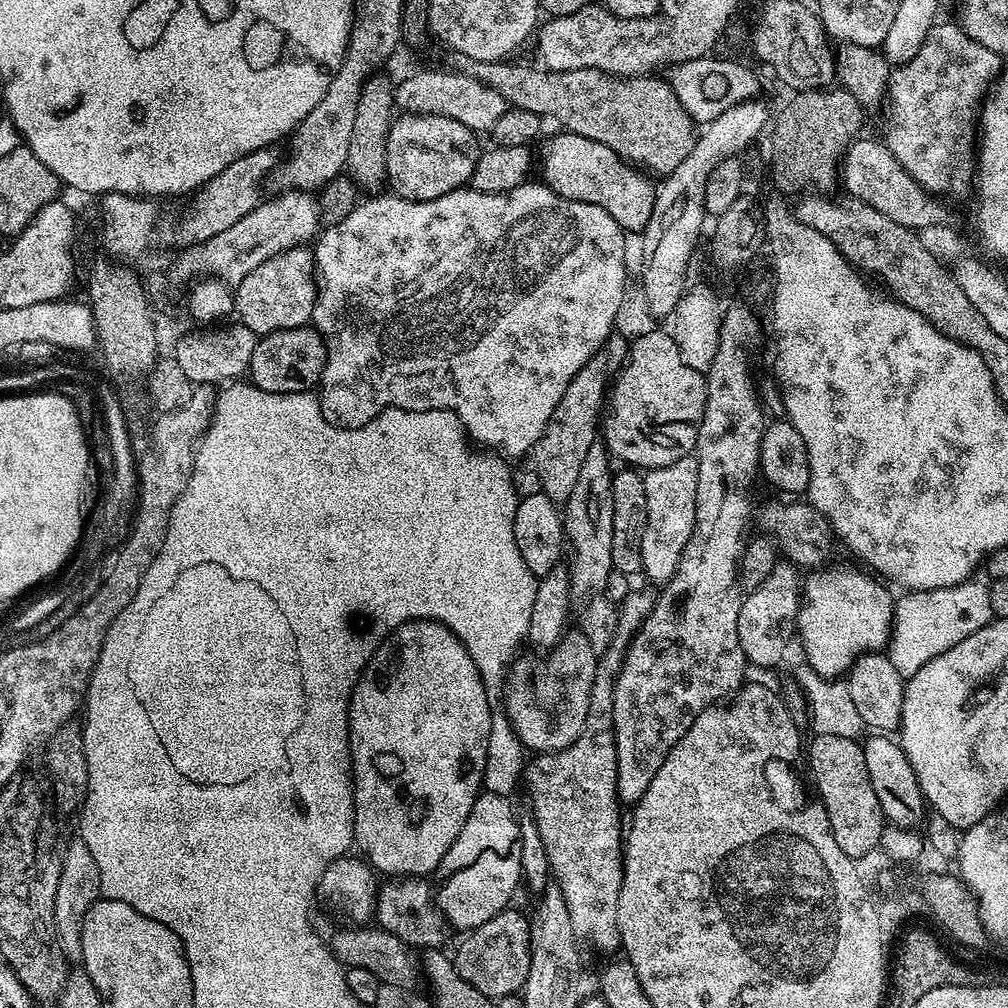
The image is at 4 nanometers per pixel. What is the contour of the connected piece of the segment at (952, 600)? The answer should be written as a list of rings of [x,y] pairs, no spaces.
[[[971,580],[968,581],[965,584],[961,584],[957,588],[939,588],[938,591],[918,591],[918,592],[909,592],[903,593],[904,595],[900,600],[899,598],[895,601],[894,604],[894,613],[896,612],[896,628],[894,630],[894,644],[896,646],[896,652],[898,655],[902,656],[903,660],[906,662],[909,662],[911,665],[911,669],[918,669],[921,667],[924,667],[925,664],[928,663],[930,659],[932,659],[935,656],[940,656],[942,653],[946,652],[948,649],[954,647],[954,645],[960,643],[961,641],[964,641],[966,637],[972,636],[973,633],[975,633],[978,629],[982,629],[985,627],[985,625],[991,623],[991,620],[993,619],[994,613],[992,611],[992,598],[991,598],[991,591],[989,590],[989,587],[985,584],[978,584],[978,581]]]

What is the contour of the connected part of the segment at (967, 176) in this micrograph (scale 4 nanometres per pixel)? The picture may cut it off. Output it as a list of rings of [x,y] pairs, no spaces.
[[[959,23],[943,24],[935,31],[935,34],[929,39],[928,43],[921,49],[919,55],[908,61],[907,64],[897,67],[891,73],[888,81],[888,90],[886,100],[889,100],[888,106],[890,110],[890,118],[888,120],[888,129],[882,135],[882,143],[890,150],[890,154],[894,154],[894,158],[898,158],[898,162],[907,170],[916,182],[921,184],[923,188],[932,193],[937,198],[948,198],[944,196],[964,196],[968,191],[974,188],[974,173],[977,171],[978,164],[974,159],[974,141],[978,136],[978,114],[976,111],[985,103],[984,95],[988,92],[988,87],[996,80],[996,75],[1000,72],[1002,60],[996,56],[993,50],[988,50],[982,43],[975,41],[970,34],[964,32],[963,27]]]

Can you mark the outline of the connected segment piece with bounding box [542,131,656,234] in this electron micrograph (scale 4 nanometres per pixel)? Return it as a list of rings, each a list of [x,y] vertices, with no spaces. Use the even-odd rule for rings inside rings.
[[[569,131],[563,135],[554,137],[544,152],[542,178],[547,187],[567,200],[602,206],[625,233],[642,231],[651,222],[652,211],[656,208],[656,188],[647,180],[649,177],[602,142]]]

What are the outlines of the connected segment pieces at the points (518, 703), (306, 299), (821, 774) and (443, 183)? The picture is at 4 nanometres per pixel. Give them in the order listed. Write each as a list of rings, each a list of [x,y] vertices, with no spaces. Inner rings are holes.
[[[582,634],[571,636],[551,649],[545,660],[521,655],[510,669],[510,687],[506,692],[510,723],[525,749],[533,748],[536,754],[562,752],[584,733],[592,705],[592,687],[598,679],[598,652]]]
[[[301,246],[270,257],[255,267],[240,281],[234,292],[234,308],[239,323],[260,338],[278,330],[305,327],[315,317],[318,307],[318,267],[315,255],[307,247]]]
[[[816,734],[806,748],[810,775],[822,789],[822,802],[834,834],[834,842],[847,856],[861,858],[880,848],[886,827],[883,808],[874,792],[870,771],[859,739],[838,738],[835,734]]]
[[[401,115],[388,136],[387,179],[396,187],[393,188],[395,195],[417,202],[442,198],[456,189],[463,189],[473,179],[482,153],[476,140],[477,133],[454,118]]]

